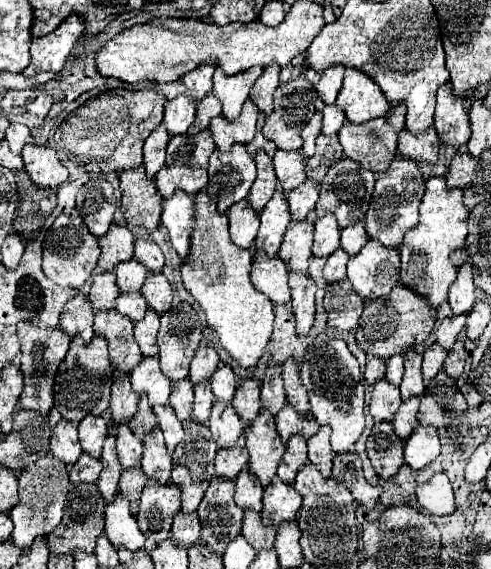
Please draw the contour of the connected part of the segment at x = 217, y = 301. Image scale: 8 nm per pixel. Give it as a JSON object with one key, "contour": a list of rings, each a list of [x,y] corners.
{"contour":[[[205,191],[195,195],[195,229],[191,233],[191,255],[189,259],[181,265],[181,275],[183,275],[183,285],[185,289],[193,295],[193,299],[199,303],[199,307],[205,313],[207,327],[213,331],[213,335],[219,339],[221,347],[231,355],[231,359],[241,365],[247,371],[255,371],[259,359],[265,355],[267,345],[273,335],[273,303],[259,293],[253,283],[251,283],[251,253],[243,251],[233,245],[229,239],[229,227],[227,227],[227,215],[217,213],[215,201],[209,199]]]}

